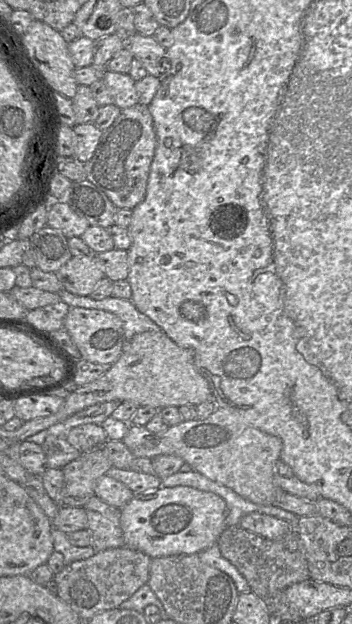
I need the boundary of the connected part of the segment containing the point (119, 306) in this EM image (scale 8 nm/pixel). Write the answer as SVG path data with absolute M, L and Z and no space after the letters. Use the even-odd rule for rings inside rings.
M64 288L57 293L61 300L67 303L69 307L102 309L115 314L122 322L124 340L130 340L138 333L161 330L154 321L141 313L129 299L109 296L104 299L96 300L90 296L72 294Z

